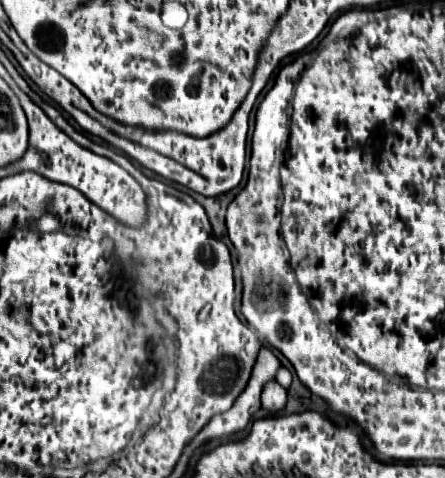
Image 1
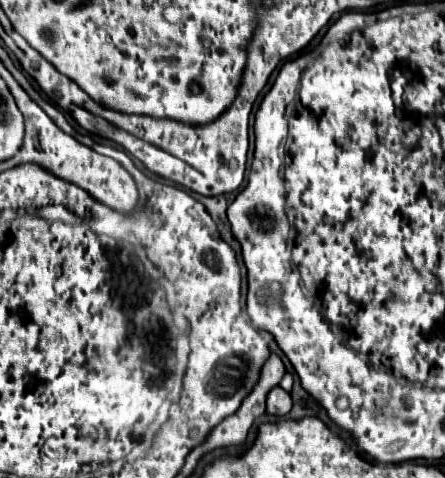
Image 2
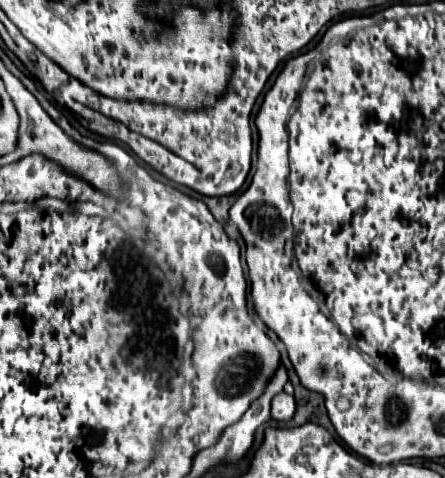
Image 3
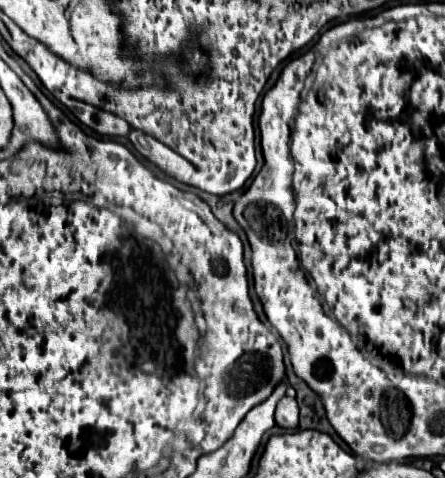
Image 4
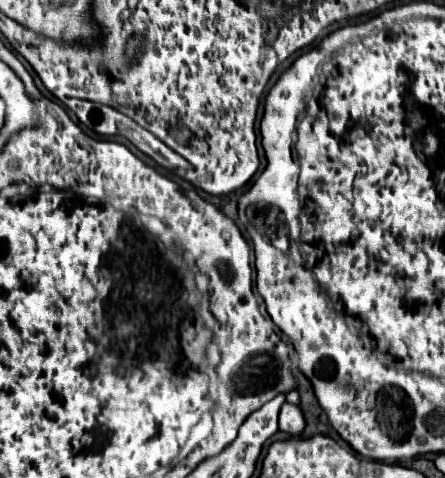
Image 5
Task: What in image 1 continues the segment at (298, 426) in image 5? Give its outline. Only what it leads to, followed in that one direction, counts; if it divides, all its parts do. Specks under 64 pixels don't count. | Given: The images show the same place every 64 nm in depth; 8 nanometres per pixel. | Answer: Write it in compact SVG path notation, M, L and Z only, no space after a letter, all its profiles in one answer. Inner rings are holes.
M270 380L262 388L262 406L270 412L282 410L286 404L286 388L282 388L276 380Z

